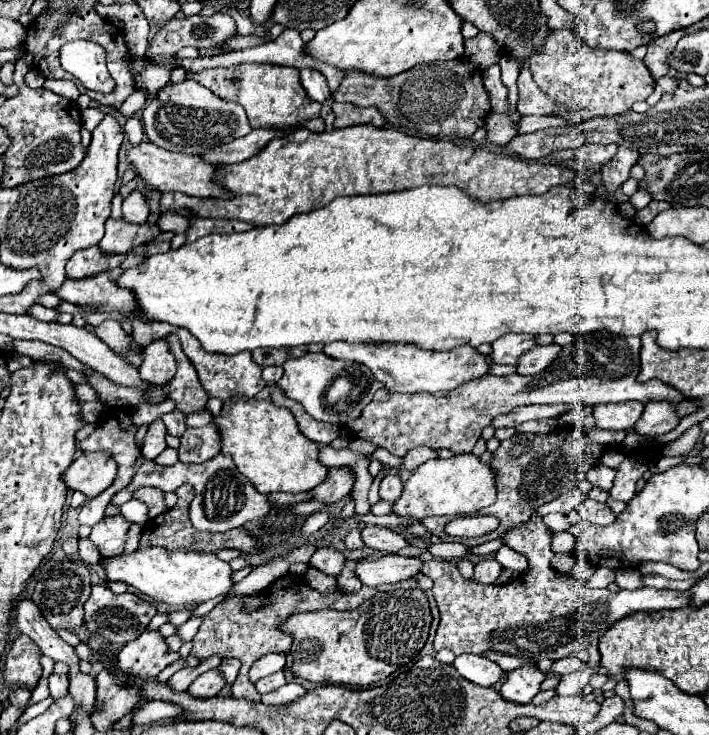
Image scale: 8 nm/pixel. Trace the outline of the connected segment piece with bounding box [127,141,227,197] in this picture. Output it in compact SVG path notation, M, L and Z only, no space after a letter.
M143 141L127 151L127 161L149 187L161 189L163 193L165 191L179 191L179 193L193 195L193 197L227 197L227 191L223 191L223 187L213 183L215 167L211 167L209 163L201 163L201 159L197 155L171 153L167 149L157 147L155 143Z

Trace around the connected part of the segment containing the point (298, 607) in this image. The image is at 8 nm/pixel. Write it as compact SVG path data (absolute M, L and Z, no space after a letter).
M285 575L285 577L275 579L267 587L267 591L263 593L265 605L261 609L247 611L243 607L243 601L245 601L243 595L229 597L229 599L221 601L219 605L215 605L215 609L209 611L203 617L203 623L201 623L199 631L195 633L195 637L191 641L193 643L191 655L201 659L201 661L209 659L211 655L219 655L223 659L229 659L229 657L239 659L241 669L239 669L239 675L237 675L237 679L231 687L231 697L249 699L249 701L257 703L257 701L261 701L261 695L255 691L253 683L249 681L247 671L259 657L263 657L267 653L287 653L291 649L293 637L279 629L279 625L283 621L287 621L291 615L307 613L307 611L321 611L321 609L357 609L363 601L371 599L375 593L393 591L393 589L413 589L413 587L417 587L417 579L405 579L401 583L387 585L387 587L367 587L367 585L363 585L359 591L353 591L353 593L345 593L341 589L337 589L333 593L321 593L321 591L309 587L303 575Z

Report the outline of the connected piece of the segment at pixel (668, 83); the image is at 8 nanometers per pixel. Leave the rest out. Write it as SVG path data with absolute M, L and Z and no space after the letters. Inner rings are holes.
M669 73L669 75L665 75L665 77L661 77L661 79L657 79L655 95L653 95L653 97L649 97L649 99L647 99L647 103L649 103L649 105L655 105L655 103L661 99L661 95L663 95L663 93L675 91L675 89L677 89L677 81L675 81L675 79L677 79L677 77L673 77L671 73Z

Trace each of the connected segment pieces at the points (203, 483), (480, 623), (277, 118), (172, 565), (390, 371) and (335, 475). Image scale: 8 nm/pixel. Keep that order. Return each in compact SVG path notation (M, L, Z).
M223 453L215 455L207 463L187 463L185 465L179 461L171 467L161 467L155 461L143 461L143 465L133 475L133 481L113 495L111 505L121 507L125 501L131 499L133 491L139 487L157 487L163 493L167 493L167 491L175 491L183 483L189 483L195 489L195 497L191 501L191 523L197 531L223 533L233 527L241 527L247 521L263 519L273 511L273 507L267 503L267 497L263 493L255 491L251 481L243 473L237 471L233 459Z
M529 523L527 529L511 531L504 535L503 541L507 547L525 553L527 559L531 559L531 567L527 573L521 573L513 581L505 585L481 585L471 579L463 579L457 565L453 561L443 559L427 559L423 563L423 575L433 579L433 595L435 603L441 613L441 623L437 629L437 637L433 641L433 647L439 651L441 647L451 649L455 655L463 653L475 653L481 657L487 657L495 661L503 671L513 671L523 665L535 665L543 659L563 659L579 649L587 649L587 645L597 637L603 637L619 619L639 613L639 611L661 611L661 609L679 609L689 605L689 591L667 591L667 589L649 589L641 587L635 591L619 591L611 593L609 589L589 589L583 581L575 579L573 575L559 573L551 567L553 551L551 543L537 543L537 541L551 541L551 535L547 527L539 523Z
M243 63L237 67L217 67L217 69L205 69L199 73L189 73L189 79L195 79L203 83L211 93L215 93L219 99L239 103L249 117L249 125L253 129L265 127L265 129L299 129L305 121L319 117L321 105L307 97L301 85L299 69L295 67L281 67L281 65L269 65L269 63Z
M161 547L133 551L131 555L109 559L105 563L105 573L109 581L125 581L127 585L151 597L153 601L165 603L175 609L189 609L209 599L229 595L233 589L233 579L231 579L233 571L229 563L217 559L217 555L203 555L193 551L169 553L169 551L163 551Z
M331 343L323 349L325 355L331 355L335 359L347 359L347 361L359 361L367 365L375 379L381 381L387 391L391 393L437 393L437 391L449 391L455 389L467 381L479 379L489 373L493 361L489 355L481 355L473 347L459 347L455 351L423 351L415 345L391 345L383 343L379 347L371 345L351 345L351 343Z
M333 467L329 471L329 477L311 491L309 501L319 501L323 505L333 505L341 501L345 495L349 495L353 487L353 475L345 467Z

